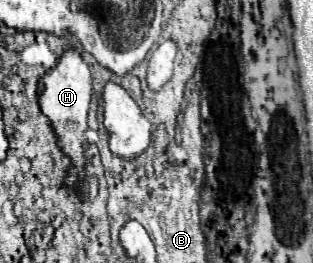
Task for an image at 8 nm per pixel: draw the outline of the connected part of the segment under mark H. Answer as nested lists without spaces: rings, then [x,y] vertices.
[[[66,51],[56,67],[52,71],[48,71],[40,83],[40,109],[42,113],[50,119],[52,129],[58,137],[58,147],[60,151],[70,159],[70,167],[66,171],[64,177],[64,187],[74,189],[74,193],[84,199],[84,189],[82,189],[82,181],[84,181],[84,133],[88,129],[86,123],[86,115],[88,115],[88,105],[90,105],[90,97],[92,97],[92,77],[90,77],[90,69],[84,63],[84,59],[78,55],[78,51]]]

